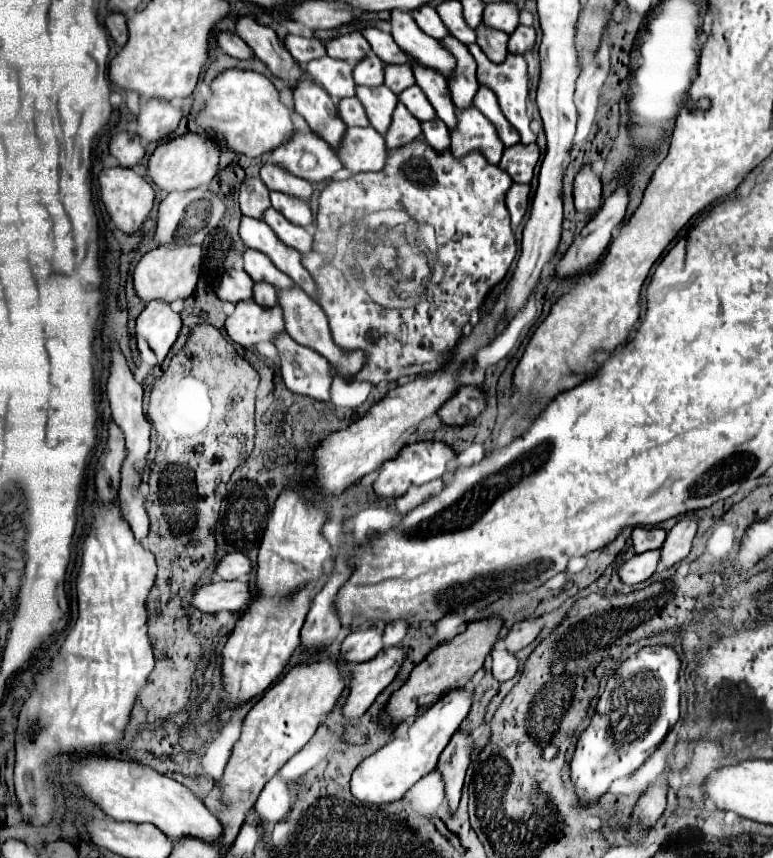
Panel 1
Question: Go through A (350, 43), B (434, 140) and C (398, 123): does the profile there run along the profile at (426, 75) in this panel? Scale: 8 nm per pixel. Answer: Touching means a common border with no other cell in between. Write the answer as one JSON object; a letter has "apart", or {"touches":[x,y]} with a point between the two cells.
{"A":"apart","B":{"touches":[444,123]},"C":"apart"}

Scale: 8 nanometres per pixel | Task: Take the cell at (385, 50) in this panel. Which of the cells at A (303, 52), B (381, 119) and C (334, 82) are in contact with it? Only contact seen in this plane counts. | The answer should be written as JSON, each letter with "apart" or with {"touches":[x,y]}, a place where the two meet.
{"A":"apart","B":"apart","C":"apart"}

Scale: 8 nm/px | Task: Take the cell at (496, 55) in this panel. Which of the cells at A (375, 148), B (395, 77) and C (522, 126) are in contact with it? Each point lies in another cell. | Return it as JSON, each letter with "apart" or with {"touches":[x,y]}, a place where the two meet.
{"A":"apart","B":"apart","C":{"touches":[488,57]}}

